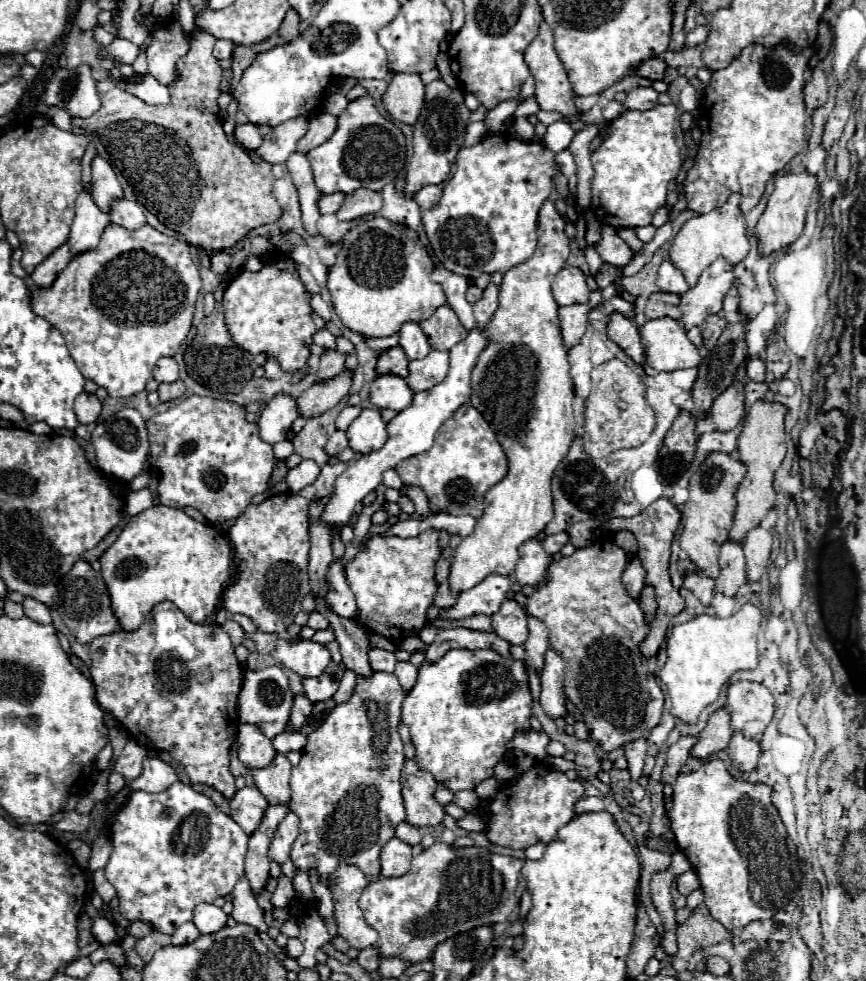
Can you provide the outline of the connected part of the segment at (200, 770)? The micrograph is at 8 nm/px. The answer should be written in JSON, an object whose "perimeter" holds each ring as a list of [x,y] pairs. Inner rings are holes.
{"perimeter":[[[158,603],[136,631],[114,631],[90,643],[90,675],[98,703],[108,709],[146,749],[168,751],[186,771],[192,783],[206,783],[226,799],[236,793],[230,773],[230,745],[238,733],[238,693],[242,687],[242,667],[234,655],[234,645],[220,625],[190,621],[174,603]],[[166,613],[166,635],[156,635],[156,615]]]}

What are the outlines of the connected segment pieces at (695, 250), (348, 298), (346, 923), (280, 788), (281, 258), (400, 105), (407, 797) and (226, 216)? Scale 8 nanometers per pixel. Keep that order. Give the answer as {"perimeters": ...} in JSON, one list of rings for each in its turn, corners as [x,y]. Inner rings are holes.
{"perimeters":[[[[732,193],[728,201],[706,213],[706,215],[696,215],[684,227],[678,231],[678,235],[672,241],[670,247],[670,261],[684,273],[686,283],[692,287],[696,285],[698,277],[706,267],[710,267],[718,257],[724,257],[730,265],[740,263],[748,255],[748,237],[746,237],[746,225],[744,225],[744,215],[740,211],[740,195]]],[[[374,217],[366,223],[360,223],[358,227],[350,229],[340,245],[336,265],[328,271],[328,289],[332,295],[334,309],[342,323],[352,329],[354,333],[360,333],[362,337],[388,337],[400,331],[400,327],[408,321],[420,323],[428,319],[440,305],[446,303],[444,291],[440,285],[432,281],[431,275],[437,263],[432,263],[426,249],[418,243],[404,243],[402,233],[396,231],[394,223]]],[[[342,863],[332,877],[332,899],[334,899],[334,917],[338,923],[338,935],[342,935],[350,947],[366,949],[378,941],[378,933],[368,927],[364,921],[364,913],[358,907],[360,893],[368,887],[368,879],[364,873],[354,867]]],[[[276,755],[274,761],[264,769],[252,769],[252,777],[260,793],[268,799],[270,805],[288,805],[290,803],[290,771],[292,765],[286,755]]],[[[276,251],[276,255],[268,261],[264,261],[264,267],[258,273],[252,271],[242,271],[238,273],[228,289],[224,291],[224,315],[226,315],[226,327],[230,337],[236,341],[236,345],[240,345],[242,349],[250,351],[252,355],[258,353],[266,353],[268,357],[278,359],[278,363],[282,365],[284,371],[298,371],[304,367],[310,349],[308,345],[312,343],[312,335],[316,331],[316,325],[312,323],[312,307],[310,307],[310,293],[304,289],[296,265],[288,255],[282,255]]],[[[396,73],[384,93],[382,103],[396,121],[414,125],[424,105],[424,83],[420,75]]],[[[406,759],[402,767],[402,797],[406,807],[406,821],[416,827],[442,823],[444,809],[434,799],[436,781],[430,773],[422,771],[414,759]]],[[[194,31],[190,33],[190,37],[192,41],[188,53],[176,63],[180,77],[172,81],[172,85],[168,85],[170,103],[148,105],[142,99],[134,97],[132,93],[120,89],[116,81],[104,79],[96,83],[98,97],[102,103],[100,109],[86,119],[72,117],[72,125],[86,127],[94,135],[98,135],[100,143],[110,155],[110,163],[122,175],[132,175],[128,177],[128,181],[134,189],[138,203],[142,203],[150,213],[154,213],[168,229],[182,235],[190,245],[208,251],[222,251],[244,239],[252,229],[278,221],[282,209],[272,197],[272,185],[274,185],[272,165],[266,161],[258,163],[252,161],[250,153],[242,145],[230,143],[222,131],[222,123],[218,117],[218,103],[216,103],[220,95],[222,67],[212,55],[216,39],[206,31]]]]}

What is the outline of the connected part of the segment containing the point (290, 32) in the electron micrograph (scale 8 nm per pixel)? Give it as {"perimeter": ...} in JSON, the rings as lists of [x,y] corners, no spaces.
{"perimeter":[[[290,7],[288,13],[286,13],[286,17],[284,17],[284,21],[282,21],[282,25],[280,25],[280,29],[272,37],[268,37],[266,41],[258,43],[258,51],[266,51],[266,49],[272,49],[272,47],[278,47],[278,45],[284,45],[284,43],[296,39],[298,33],[300,33],[298,25],[300,25],[300,17]]]}

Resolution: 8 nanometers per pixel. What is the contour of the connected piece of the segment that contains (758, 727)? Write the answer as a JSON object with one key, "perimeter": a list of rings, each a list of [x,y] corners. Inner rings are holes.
{"perimeter":[[[738,681],[728,687],[724,709],[730,713],[734,731],[744,733],[748,739],[758,739],[774,715],[774,697],[760,683]]]}

